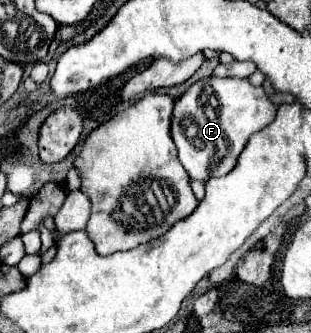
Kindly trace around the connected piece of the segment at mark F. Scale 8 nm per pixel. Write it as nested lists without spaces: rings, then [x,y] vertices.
[[[206,77],[202,81],[196,81],[182,97],[178,97],[174,107],[174,119],[172,119],[172,139],[178,147],[180,163],[188,171],[190,179],[208,181],[210,177],[222,177],[232,171],[236,165],[238,155],[242,153],[244,145],[248,143],[250,135],[262,131],[266,125],[270,125],[276,117],[276,105],[268,99],[266,91],[262,87],[252,87],[248,79],[236,79],[236,77]]]

